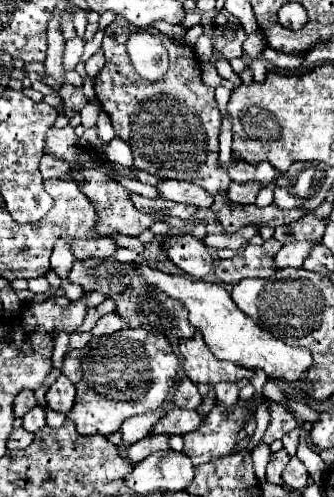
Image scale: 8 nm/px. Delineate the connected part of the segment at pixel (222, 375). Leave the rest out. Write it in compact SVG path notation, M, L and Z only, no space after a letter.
M197 332L189 340L179 340L179 352L181 352L181 366L185 374L191 378L191 382L199 384L217 384L217 382L237 382L243 378L251 378L253 370L235 366L233 362L217 360L207 344L203 342L203 336Z

